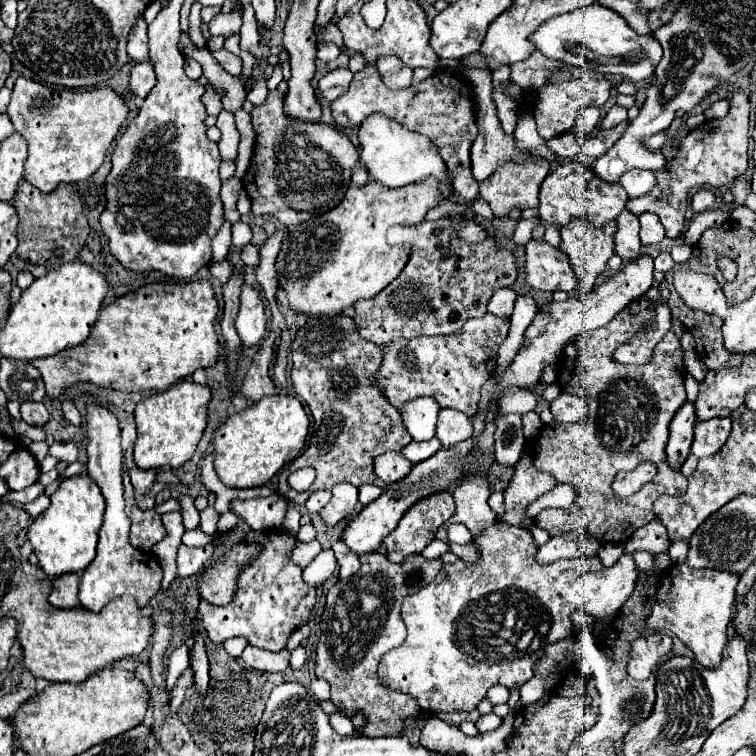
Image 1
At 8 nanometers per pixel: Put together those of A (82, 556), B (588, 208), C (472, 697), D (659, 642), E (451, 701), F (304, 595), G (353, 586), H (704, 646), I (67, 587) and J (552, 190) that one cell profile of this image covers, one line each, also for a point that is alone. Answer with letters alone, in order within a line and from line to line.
A
B J
C E
D
F
G
H
I

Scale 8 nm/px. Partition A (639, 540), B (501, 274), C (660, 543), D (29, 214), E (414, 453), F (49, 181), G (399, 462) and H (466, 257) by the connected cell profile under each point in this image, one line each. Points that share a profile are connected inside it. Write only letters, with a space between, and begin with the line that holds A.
A C
B H
D
E
F
G

